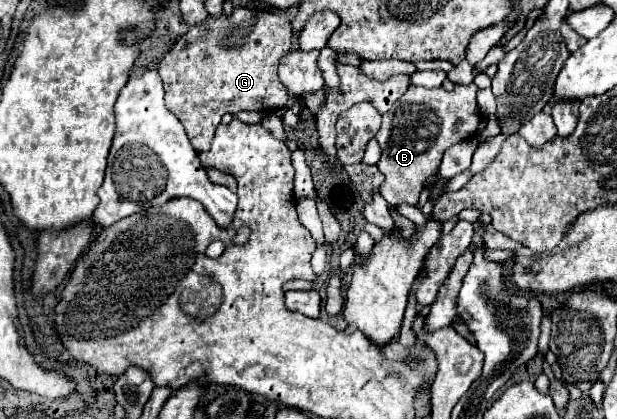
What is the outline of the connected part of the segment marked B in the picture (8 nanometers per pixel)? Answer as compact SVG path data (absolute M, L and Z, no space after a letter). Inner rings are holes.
M457 84L455 92L445 92L443 88L427 90L421 86L409 86L409 90L397 100L397 106L383 114L383 124L375 138L381 146L377 168L385 176L379 194L389 202L389 206L397 206L401 202L415 206L425 180L437 172L443 152L455 142L471 138L475 134L477 124L481 122L475 94L475 84ZM457 120L461 120L463 124L457 132L453 132Z

